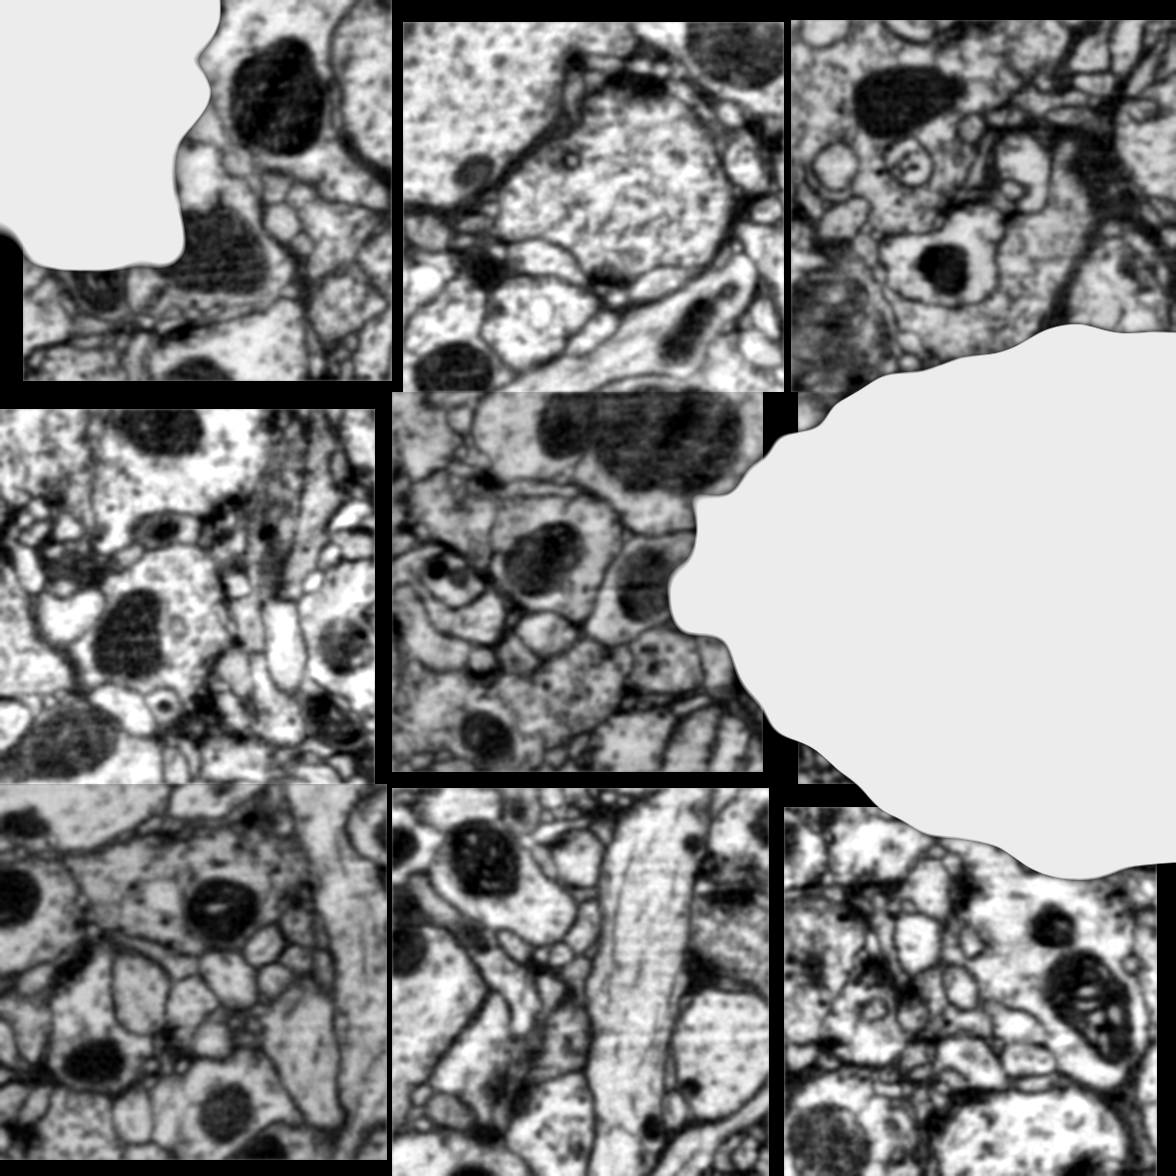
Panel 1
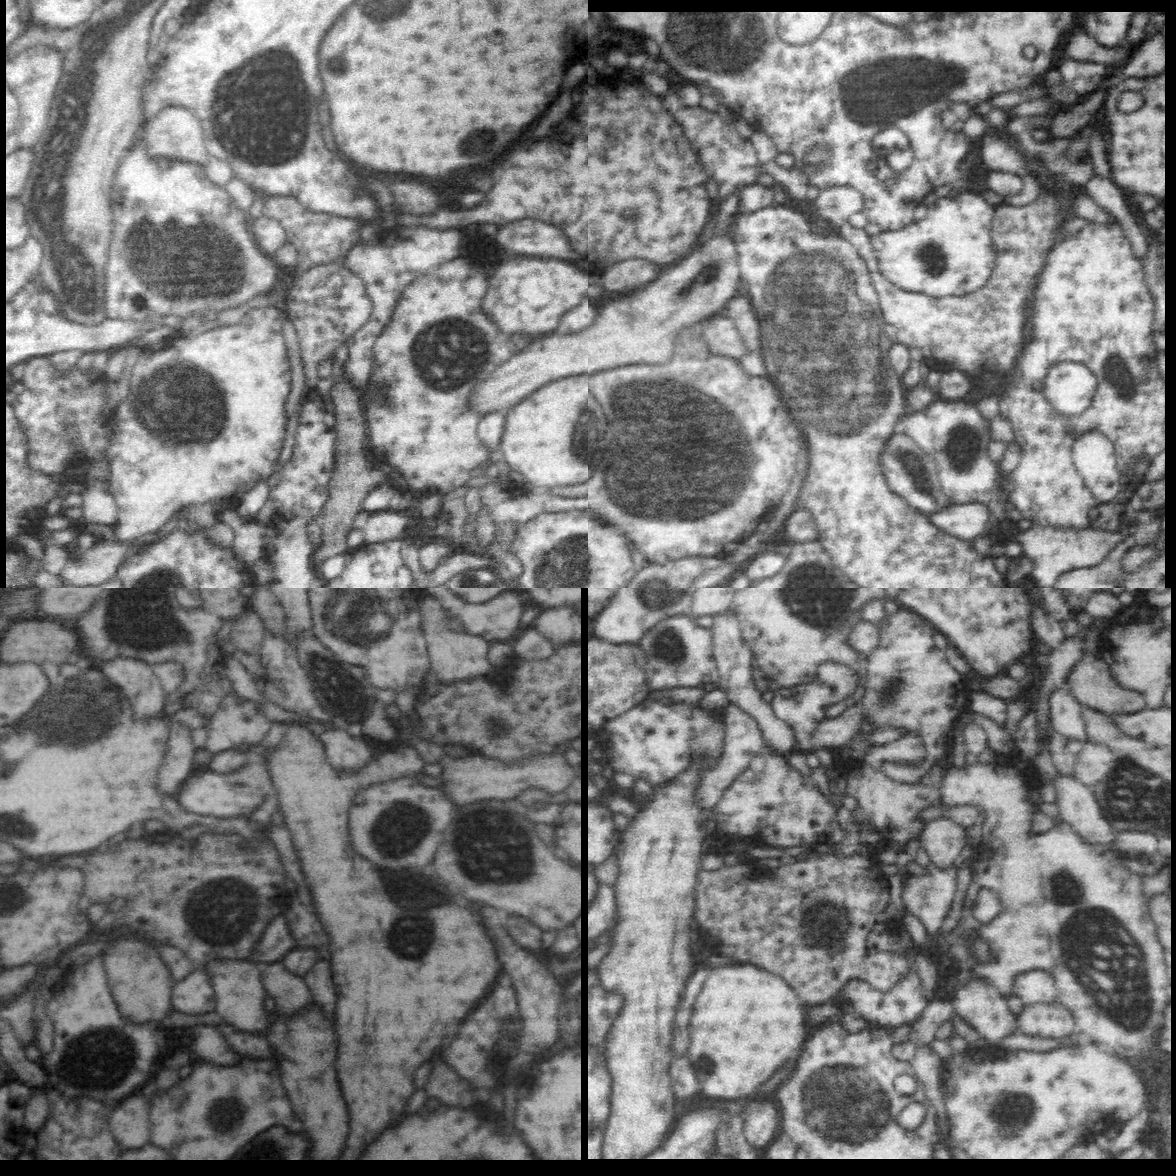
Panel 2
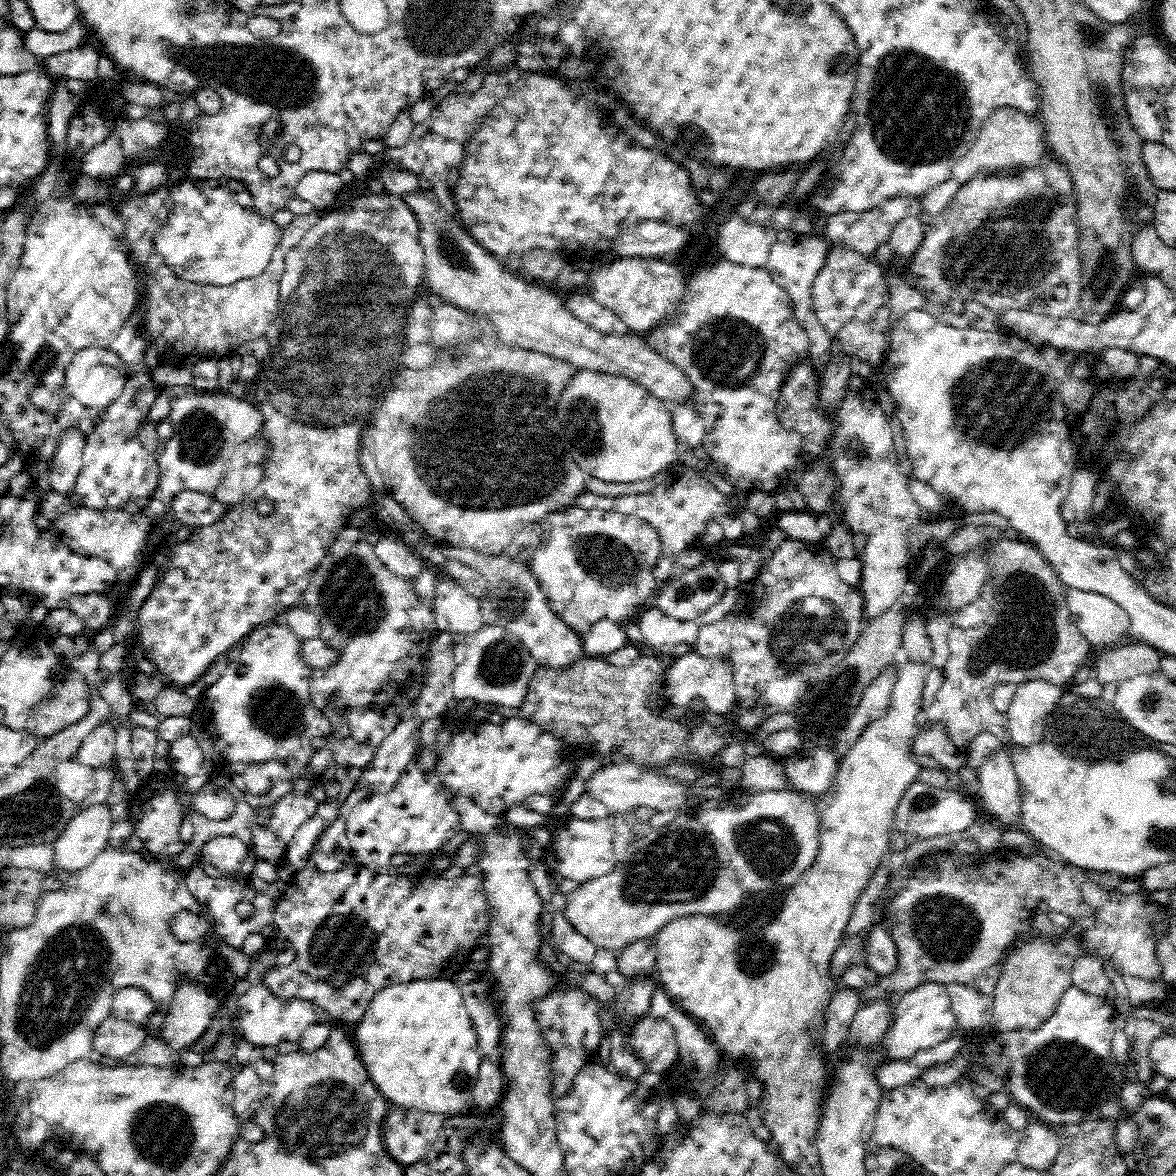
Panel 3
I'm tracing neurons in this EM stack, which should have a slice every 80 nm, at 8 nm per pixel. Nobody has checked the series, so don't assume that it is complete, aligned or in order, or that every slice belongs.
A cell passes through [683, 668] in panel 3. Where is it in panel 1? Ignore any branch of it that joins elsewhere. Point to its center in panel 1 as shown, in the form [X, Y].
[438, 653]

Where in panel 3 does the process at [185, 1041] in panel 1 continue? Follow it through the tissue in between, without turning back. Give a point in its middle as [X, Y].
[970, 1009]

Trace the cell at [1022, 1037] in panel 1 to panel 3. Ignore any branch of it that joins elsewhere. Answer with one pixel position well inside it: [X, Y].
[131, 1005]

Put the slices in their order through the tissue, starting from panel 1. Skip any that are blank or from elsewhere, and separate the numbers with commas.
1, 2, 3

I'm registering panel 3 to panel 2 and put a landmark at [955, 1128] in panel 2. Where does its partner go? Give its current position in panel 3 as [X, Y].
[215, 1146]

